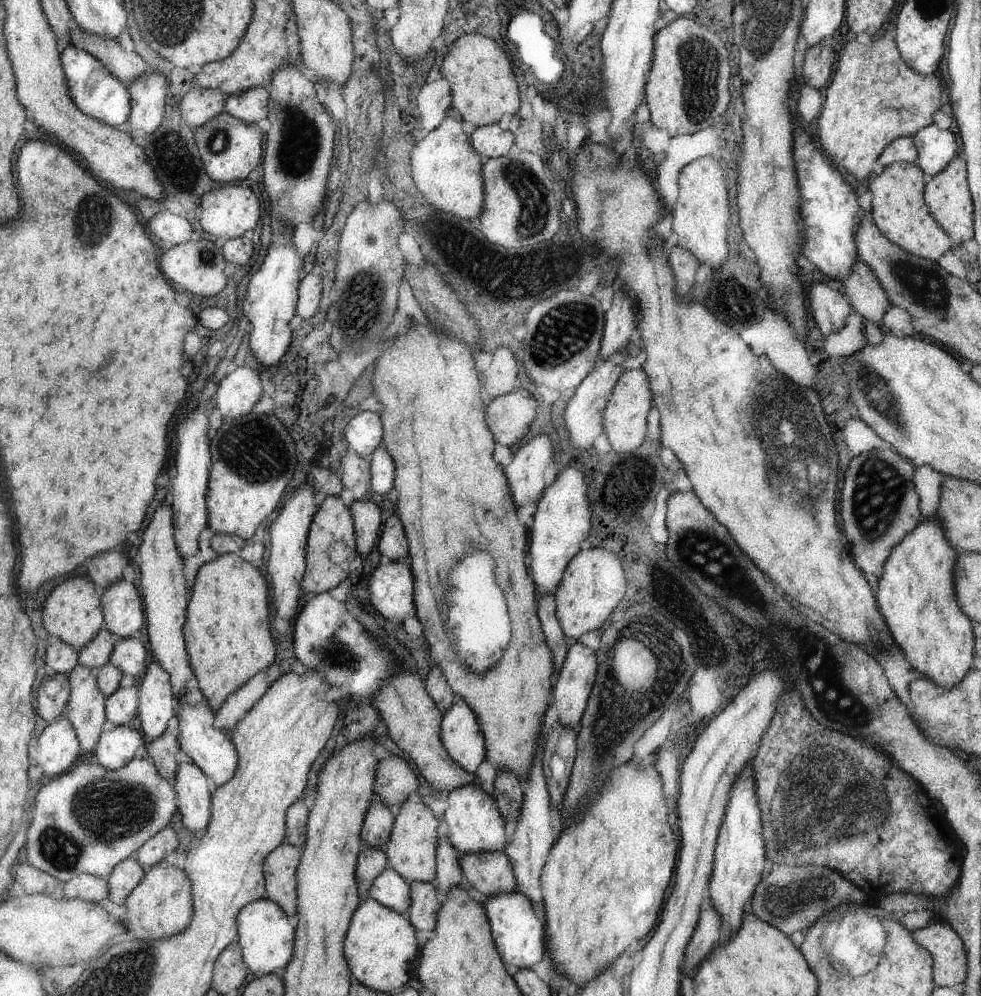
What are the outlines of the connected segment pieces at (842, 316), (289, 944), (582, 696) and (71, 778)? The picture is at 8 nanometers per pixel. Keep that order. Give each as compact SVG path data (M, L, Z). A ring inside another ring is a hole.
M820 282L808 286L808 308L824 336L842 330L853 309L846 295Z
M265 898L248 903L239 914L237 940L246 966L258 976L283 971L295 956L294 930L283 908L275 901Z
M573 642L566 653L560 678L552 688L552 702L558 714L558 722L578 730L582 714L587 710L591 698L594 676L596 676L596 658L594 650L585 644Z
M143 757L140 760L132 760L117 771L87 760L62 776L46 779L42 783L42 790L36 796L32 828L28 828L28 840L23 849L23 859L26 859L26 862L20 861L16 869L21 893L58 894L61 884L82 873L108 881L111 872L119 863L138 852L147 840L162 831L164 826L168 826L174 812L176 794L170 782L159 772L154 762Z

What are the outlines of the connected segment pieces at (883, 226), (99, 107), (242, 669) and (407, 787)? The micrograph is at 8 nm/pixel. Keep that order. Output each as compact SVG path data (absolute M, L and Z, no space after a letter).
M897 162L887 166L882 174L869 179L873 194L872 216L882 232L900 248L926 260L937 261L952 248L952 240L932 218L924 200L928 177L918 164Z
M68 45L63 52L64 76L68 80L68 92L76 106L86 114L113 127L122 126L131 118L131 92L128 85L118 80L115 74L97 57L76 45Z
M214 534L210 539L211 547L217 552L218 558L214 558L212 562L208 564L201 564L196 574L196 582L190 589L190 598L192 598L192 604L187 606L187 623L184 624L184 636L187 640L187 652L190 657L191 668L195 672L196 680L198 680L198 686L203 692L203 695L207 697L210 702L211 708L218 712L220 708L224 706L224 702L231 694L234 694L236 690L240 690L260 670L266 670L272 662L274 662L274 656L276 656L276 646L274 646L274 640L272 640L272 634L270 634L270 606L268 606L268 584L266 580L262 578L262 574L252 566L249 562L246 562L239 554L242 552L242 548L246 546L247 541L237 536Z
M392 755L376 766L375 795L382 804L395 811L406 802L408 794L420 783L406 759Z

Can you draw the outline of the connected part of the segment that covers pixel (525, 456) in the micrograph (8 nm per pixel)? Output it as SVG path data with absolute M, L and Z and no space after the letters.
M546 434L527 438L514 452L512 462L503 468L516 504L522 508L537 502L546 488L544 472L554 460L552 442Z

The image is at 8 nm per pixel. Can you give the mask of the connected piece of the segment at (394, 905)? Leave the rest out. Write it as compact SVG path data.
M389 865L376 878L368 895L372 900L380 901L386 908L400 914L408 912L412 906L410 882L404 880L404 877Z

